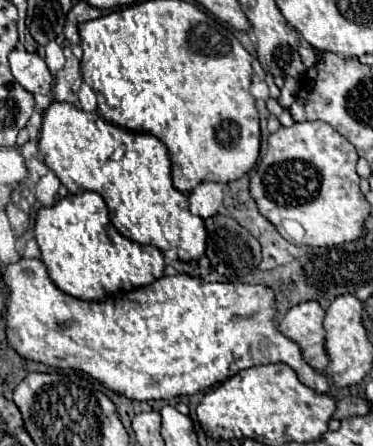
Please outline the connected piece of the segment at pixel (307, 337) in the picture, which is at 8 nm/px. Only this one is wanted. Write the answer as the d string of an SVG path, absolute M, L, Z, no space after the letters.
M305 302L293 306L277 324L279 332L301 348L303 360L315 370L323 370L327 366L323 350L323 316L325 310L317 302Z

